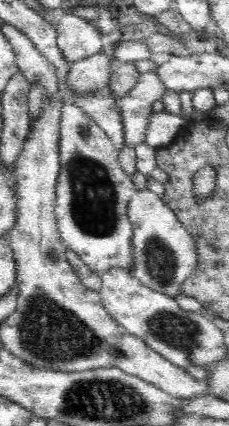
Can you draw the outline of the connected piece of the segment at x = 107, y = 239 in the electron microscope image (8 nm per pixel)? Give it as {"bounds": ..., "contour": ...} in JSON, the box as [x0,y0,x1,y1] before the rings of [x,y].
{"bounds":[54,103,135,276],"contour":[[[63,103],[61,112],[59,112],[57,144],[61,168],[59,168],[56,186],[54,213],[62,243],[67,250],[76,252],[81,260],[99,276],[115,266],[132,270],[133,225],[128,217],[128,204],[135,194],[135,187],[133,187],[131,177],[125,173],[121,166],[113,141],[83,108],[75,104]]]}

